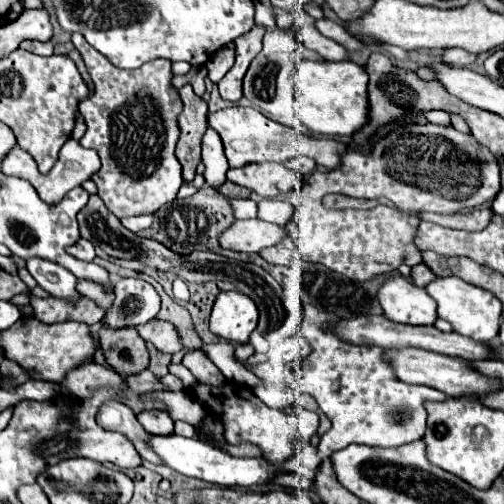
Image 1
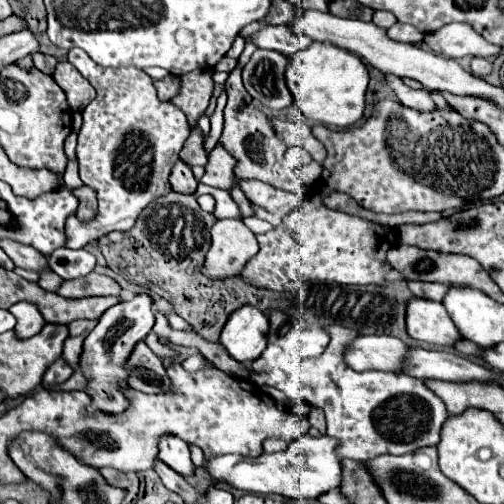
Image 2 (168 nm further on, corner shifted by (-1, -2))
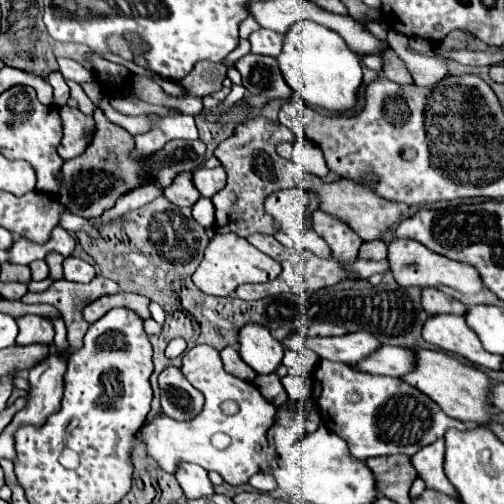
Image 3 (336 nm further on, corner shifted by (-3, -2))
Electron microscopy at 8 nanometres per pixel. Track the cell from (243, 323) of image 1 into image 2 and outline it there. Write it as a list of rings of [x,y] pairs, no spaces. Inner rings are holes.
[[[242,305],[232,311],[224,323],[220,331],[220,343],[236,361],[250,363],[264,351],[266,333],[268,317],[252,305]]]

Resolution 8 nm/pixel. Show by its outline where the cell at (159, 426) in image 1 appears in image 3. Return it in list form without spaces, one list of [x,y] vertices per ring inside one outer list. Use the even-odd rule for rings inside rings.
[[[182,463],[180,471],[176,473],[176,479],[178,479],[178,483],[180,483],[180,487],[188,499],[212,497],[216,493],[214,485],[208,479],[208,471],[198,467],[198,465]]]

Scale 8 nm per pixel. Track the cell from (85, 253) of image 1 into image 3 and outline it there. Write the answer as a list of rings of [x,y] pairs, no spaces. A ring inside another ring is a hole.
[[[66,257],[64,261],[64,279],[68,281],[80,281],[80,283],[90,283],[94,279],[94,267],[88,261]]]

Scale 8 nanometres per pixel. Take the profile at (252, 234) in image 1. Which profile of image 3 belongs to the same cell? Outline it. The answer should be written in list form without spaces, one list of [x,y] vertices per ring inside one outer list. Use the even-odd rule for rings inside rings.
[[[216,233],[214,239],[210,239],[210,245],[204,251],[204,259],[200,261],[198,269],[194,271],[192,281],[206,295],[230,297],[236,291],[238,285],[266,283],[266,281],[276,279],[280,275],[280,271],[282,271],[282,267],[280,267],[278,261],[274,261],[272,257],[258,251],[246,239],[242,239],[238,235],[220,235],[220,233]]]

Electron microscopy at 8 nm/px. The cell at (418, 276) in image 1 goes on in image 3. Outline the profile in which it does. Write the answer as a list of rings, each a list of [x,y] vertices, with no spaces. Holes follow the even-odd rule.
[[[422,291],[422,303],[428,315],[442,315],[442,313],[452,313],[452,315],[466,315],[468,307],[462,305],[460,301],[440,293],[440,291]]]

